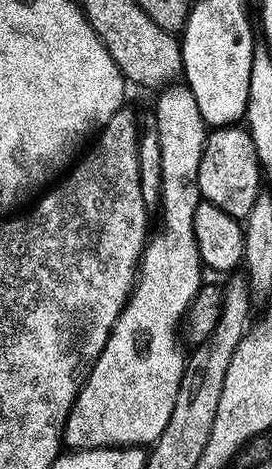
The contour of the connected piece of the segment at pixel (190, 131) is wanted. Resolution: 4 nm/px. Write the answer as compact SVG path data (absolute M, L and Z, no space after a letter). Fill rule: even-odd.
M174 82L169 86L163 87L161 91L157 93L157 96L158 101L154 104L154 121L152 121L152 127L160 138L160 178L162 179L162 203L160 205L160 213L162 212L162 229L160 229L155 236L153 233L153 235L149 237L146 247L143 248L142 257L139 260L138 275L135 277L134 289L129 299L126 301L125 307L122 308L122 312L113 324L113 329L110 331L108 342L105 343L104 350L101 351L96 362L88 371L86 379L83 380L81 389L73 402L72 410L69 411L63 432L63 445L73 451L153 445L159 436L161 436L162 432L164 432L164 428L166 428L172 416L172 410L174 410L179 387L181 385L181 378L183 377L186 354L185 351L182 352L180 348L180 346L182 347L180 341L181 320L183 316L185 316L187 309L190 308L191 302L194 300L204 282L204 277L202 277L204 265L199 258L199 248L196 246L196 238L192 230L192 214L196 214L196 206L199 200L202 199L200 186L198 185L198 175L200 174L200 154L204 154L204 142L206 141L208 125L205 118L200 114L200 106L196 106L196 98L192 94L192 90L187 88L185 83Z

